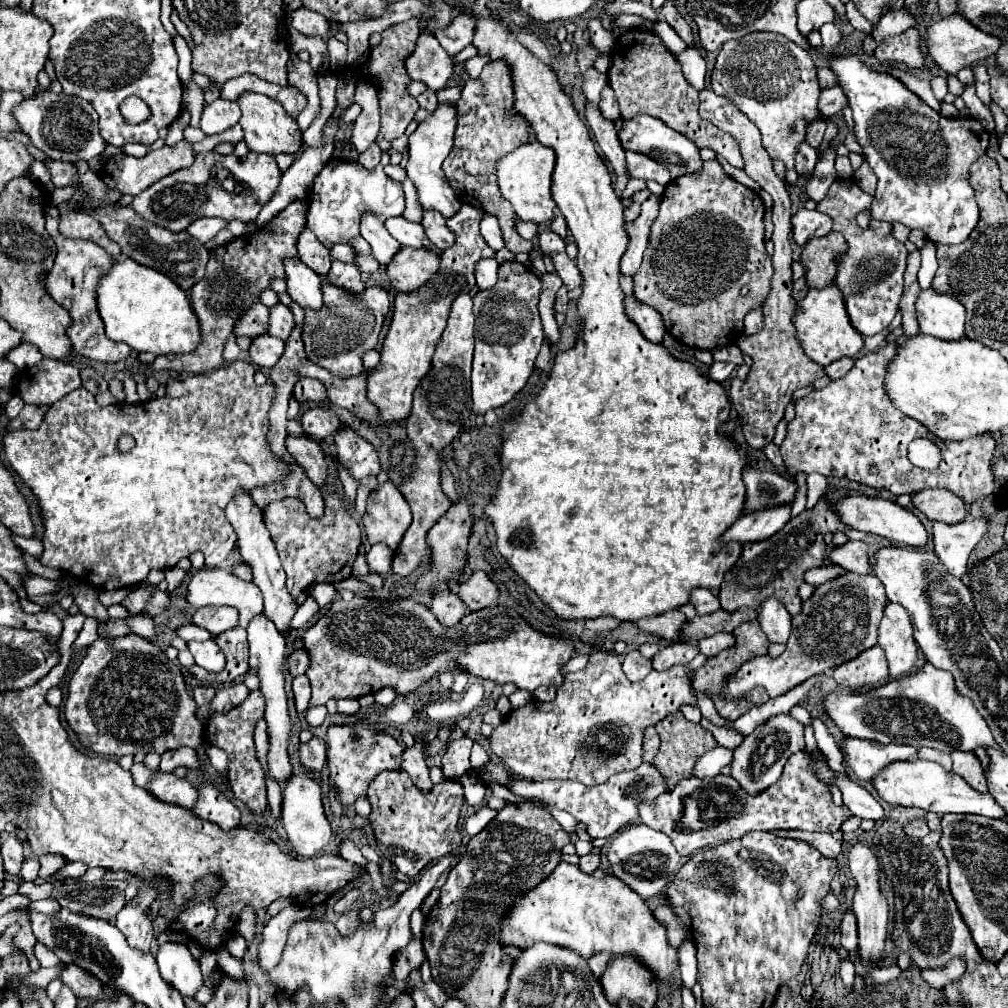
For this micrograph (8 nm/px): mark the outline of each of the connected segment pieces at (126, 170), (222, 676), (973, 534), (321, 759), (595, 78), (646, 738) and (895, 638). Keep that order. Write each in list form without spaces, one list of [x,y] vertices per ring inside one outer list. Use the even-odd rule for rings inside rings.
[[[181,140],[179,146],[163,146],[161,150],[155,150],[155,152],[147,152],[143,158],[133,158],[133,156],[125,156],[125,154],[119,154],[119,156],[113,156],[105,162],[105,166],[101,168],[99,176],[101,180],[113,188],[113,190],[119,190],[123,194],[141,194],[145,188],[149,188],[151,184],[155,184],[157,180],[181,170],[181,168],[187,168],[191,166],[195,160],[195,152],[193,148]]]
[[[241,626],[227,630],[223,634],[217,636],[217,644],[221,646],[221,650],[225,652],[227,664],[225,670],[219,674],[209,674],[205,670],[193,670],[189,668],[189,672],[201,682],[201,684],[227,684],[233,682],[235,678],[239,678],[241,674],[245,674],[249,670],[249,656],[247,656],[247,638],[245,638],[245,630]]]
[[[965,518],[965,522],[961,524],[933,522],[935,554],[953,576],[961,578],[965,574],[967,558],[987,532],[987,524],[987,518]]]
[[[313,736],[307,744],[301,744],[299,748],[299,756],[301,756],[301,764],[305,768],[313,768],[313,770],[319,770],[325,766],[325,756],[327,756],[327,744]]]
[[[589,70],[587,76],[583,76],[583,78],[585,78],[585,84],[583,84],[585,96],[587,96],[593,104],[599,102],[599,94],[601,94],[603,86],[607,86],[607,76],[601,74],[601,72],[597,72],[597,70]]]
[[[645,728],[643,734],[643,760],[649,762],[659,750],[659,734],[655,728]]]
[[[893,602],[885,604],[883,620],[877,628],[877,642],[887,654],[891,678],[901,678],[913,670],[917,662],[917,644],[913,638],[909,614],[903,606]]]

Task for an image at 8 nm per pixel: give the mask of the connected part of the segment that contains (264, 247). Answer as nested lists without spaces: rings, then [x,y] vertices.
[[[301,200],[291,202],[283,212],[279,212],[265,228],[245,234],[229,242],[227,246],[211,250],[205,278],[197,282],[191,292],[191,306],[199,318],[201,326],[201,346],[193,354],[165,354],[165,358],[155,358],[149,368],[153,370],[175,370],[185,374],[201,374],[215,370],[223,364],[221,352],[227,336],[233,334],[233,326],[243,310],[253,302],[259,302],[259,292],[269,288],[269,278],[285,278],[283,258],[297,258],[297,236],[303,232],[307,222],[307,204]]]

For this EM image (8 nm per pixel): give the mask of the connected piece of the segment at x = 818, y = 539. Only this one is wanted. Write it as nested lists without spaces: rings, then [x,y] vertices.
[[[831,488],[827,494],[815,504],[813,510],[803,510],[797,518],[793,518],[789,524],[785,524],[777,534],[763,542],[755,544],[745,544],[741,558],[733,564],[733,570],[725,572],[723,586],[717,590],[717,598],[721,602],[721,610],[725,612],[735,612],[739,608],[757,608],[767,596],[775,596],[787,610],[789,614],[799,614],[801,612],[801,598],[797,594],[797,588],[805,582],[803,574],[809,568],[815,566],[825,566],[825,542],[823,534],[825,532],[847,532],[849,528],[839,522],[839,518],[833,514],[829,508],[829,500],[841,498],[845,494],[853,494],[849,490],[841,488]]]

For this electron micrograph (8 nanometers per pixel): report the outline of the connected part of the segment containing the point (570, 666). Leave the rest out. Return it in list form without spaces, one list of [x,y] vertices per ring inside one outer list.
[[[575,654],[575,656],[569,658],[569,662],[565,662],[565,664],[561,666],[559,672],[561,672],[563,676],[567,676],[569,672],[577,672],[577,670],[585,668],[585,664],[587,664],[587,654]]]

